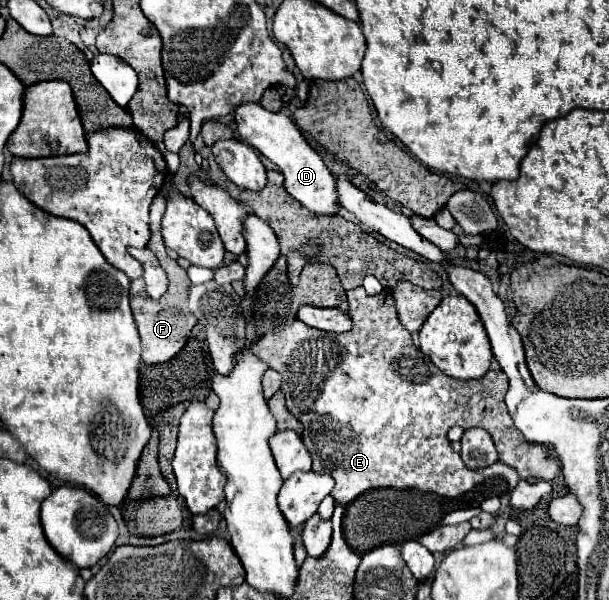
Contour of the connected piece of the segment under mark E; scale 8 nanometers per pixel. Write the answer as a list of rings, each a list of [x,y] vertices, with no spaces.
[[[355,287],[351,291],[347,291],[347,301],[349,301],[349,317],[353,321],[351,331],[347,333],[325,333],[325,331],[317,331],[307,327],[305,323],[301,323],[299,319],[295,319],[295,323],[291,325],[281,325],[277,327],[277,331],[271,331],[267,335],[263,335],[259,339],[259,343],[255,345],[257,355],[275,371],[281,373],[283,377],[283,393],[285,393],[285,401],[287,401],[287,409],[301,421],[303,425],[303,443],[307,447],[307,451],[313,457],[313,471],[329,475],[335,479],[335,487],[331,491],[331,497],[335,499],[335,505],[347,505],[349,501],[353,501],[357,495],[361,495],[367,489],[377,489],[377,487],[395,487],[395,489],[419,489],[419,491],[429,491],[429,493],[437,493],[441,497],[459,497],[465,491],[469,491],[469,479],[461,479],[461,467],[449,467],[449,457],[451,457],[451,443],[447,439],[447,431],[455,425],[470,429],[480,427],[487,429],[493,435],[495,447],[499,449],[499,461],[515,467],[519,471],[521,479],[543,479],[543,481],[553,481],[553,477],[559,473],[559,463],[557,459],[551,457],[547,447],[541,445],[533,445],[529,443],[521,431],[517,431],[517,427],[513,425],[507,407],[505,407],[505,393],[507,393],[507,375],[503,371],[487,371],[485,377],[477,379],[477,381],[457,381],[445,373],[441,373],[427,357],[423,357],[423,353],[413,345],[411,341],[411,333],[403,329],[403,325],[397,319],[397,311],[395,311],[395,301],[391,291],[381,291],[379,295],[367,295],[367,291],[363,287]]]

